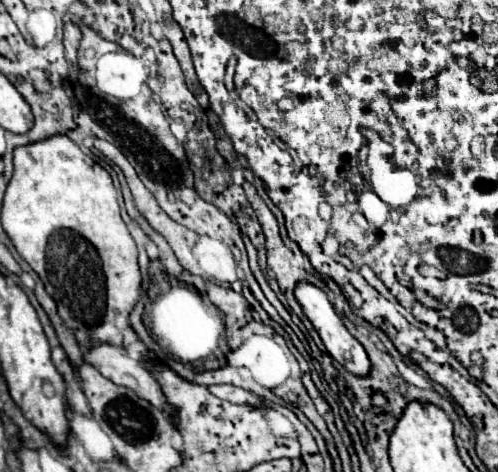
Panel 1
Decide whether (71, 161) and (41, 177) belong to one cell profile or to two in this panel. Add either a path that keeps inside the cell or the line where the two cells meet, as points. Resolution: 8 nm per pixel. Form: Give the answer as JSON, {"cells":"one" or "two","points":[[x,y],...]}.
{"cells":"one","points":[[56,168]]}

